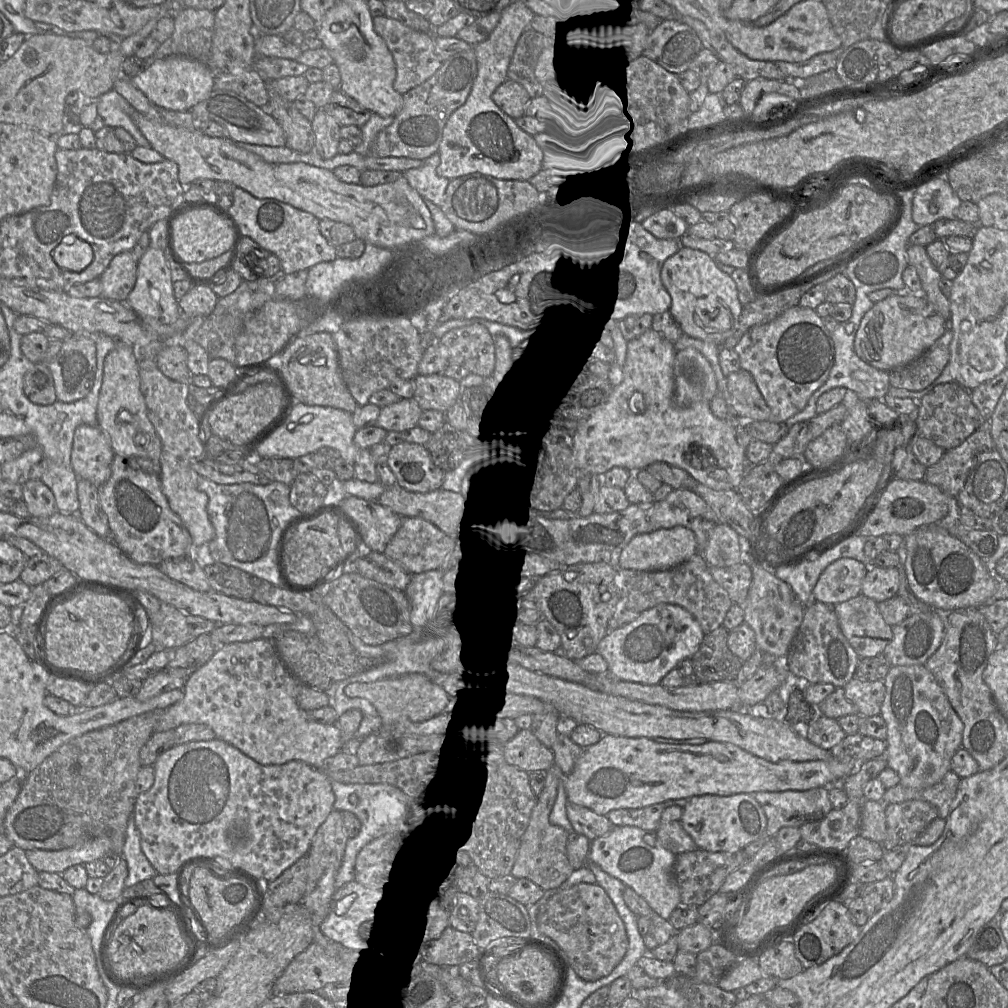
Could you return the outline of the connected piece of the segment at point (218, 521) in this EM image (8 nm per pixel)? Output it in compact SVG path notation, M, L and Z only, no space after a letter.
M199 475L197 487L208 496L207 513L215 530L214 538L208 543L208 559L241 569L274 586L280 586L280 532L300 512L290 502L290 485L278 481L267 485L249 482L222 485Z

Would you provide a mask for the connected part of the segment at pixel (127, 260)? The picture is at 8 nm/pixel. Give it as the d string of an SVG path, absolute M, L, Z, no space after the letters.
M131 251L121 252L114 256L100 276L101 297L125 302L136 283L137 263Z

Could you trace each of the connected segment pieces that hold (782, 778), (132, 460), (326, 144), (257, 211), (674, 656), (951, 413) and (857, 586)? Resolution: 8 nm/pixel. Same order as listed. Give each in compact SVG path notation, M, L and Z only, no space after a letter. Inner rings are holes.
M603 734L600 740L587 748L581 757L577 760L573 771L566 777L564 786L565 793L568 802L576 804L585 808L588 808L598 815L606 815L612 810L617 809L638 809L658 804L667 800L674 799L689 799L695 796L702 795L718 795L718 796L731 796L734 794L754 794L756 792L782 792L782 791L806 791L813 788L829 787L834 785L840 785L848 776L850 776L858 767L858 761L853 757L845 755L841 752L832 752L832 759L827 761L805 761L805 762L793 762L793 761L780 761L777 763L771 763L757 756L754 756L738 746L731 743L720 743L715 741L707 741L701 745L688 745L688 744L664 744L657 743L646 737L628 738L622 736L614 736Z
M116 341L115 348L104 360L97 422L106 432L114 454L128 458L129 464L134 468L159 475L162 443L147 416L145 399L140 390L139 366L131 344ZM137 433L142 433L146 437L144 445L135 443Z
M320 108L311 120L314 132L314 150L325 159L334 157L339 153L338 145L341 137L341 125L329 115L325 109Z
M240 187L232 192L233 204L228 208L244 236L253 239L261 248L275 254L285 273L309 269L337 258L337 249L322 235L320 220L313 214L273 198L257 198Z
M661 603L643 611L632 622L611 631L597 645L596 652L607 663L614 678L640 684L658 684L684 659L690 658L704 637L697 620L687 610L675 604Z
M955 382L935 386L919 401L912 435L921 436L944 451L961 445L981 425L985 425L978 409L972 403L970 392Z
M840 558L820 574L812 591L812 599L835 605L861 594L868 566L852 558Z

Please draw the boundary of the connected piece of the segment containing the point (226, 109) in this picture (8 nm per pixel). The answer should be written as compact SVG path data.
M214 89L206 99L193 106L190 112L197 120L211 119L219 123L234 142L273 147L286 145L286 135L282 127L267 109L255 105L236 92Z

